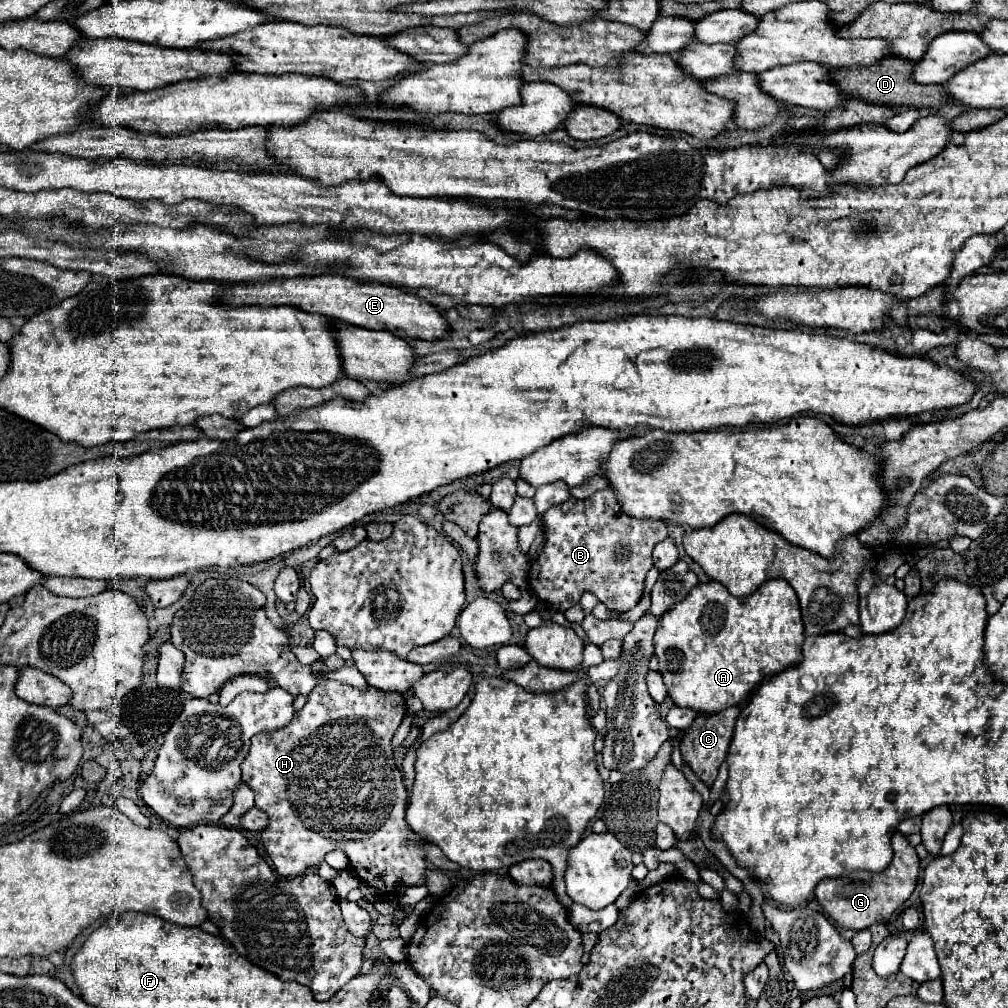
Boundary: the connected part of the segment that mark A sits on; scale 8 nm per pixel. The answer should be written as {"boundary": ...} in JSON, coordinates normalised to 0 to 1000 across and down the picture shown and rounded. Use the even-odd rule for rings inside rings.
{"boundary":[[[763,574],[741,592],[727,592],[713,576],[701,576],[654,614],[650,650],[672,701],[711,707],[733,699],[757,672],[795,658],[797,636],[793,594],[779,574]]]}

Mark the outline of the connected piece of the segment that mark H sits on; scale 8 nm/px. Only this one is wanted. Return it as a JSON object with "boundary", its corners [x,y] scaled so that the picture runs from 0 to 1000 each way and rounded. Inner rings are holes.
{"boundary":[[[320,676],[316,678],[309,689],[307,695],[303,697],[301,703],[297,703],[289,717],[285,717],[285,721],[277,723],[277,725],[267,725],[267,727],[257,727],[249,733],[249,743],[245,753],[241,755],[241,777],[247,779],[253,787],[253,801],[257,801],[259,805],[263,805],[267,809],[267,818],[265,822],[259,826],[261,838],[265,848],[271,852],[273,862],[279,870],[293,870],[299,868],[303,862],[307,860],[314,860],[320,850],[330,844],[330,842],[338,842],[344,850],[346,856],[350,860],[350,864],[358,870],[360,876],[364,876],[366,880],[370,880],[372,884],[376,884],[378,888],[394,888],[398,882],[408,880],[408,878],[420,878],[422,876],[422,852],[424,852],[424,844],[420,842],[424,838],[424,834],[416,828],[412,828],[408,824],[408,820],[402,814],[402,803],[404,803],[404,783],[400,779],[400,771],[392,759],[390,753],[390,741],[388,741],[388,733],[394,725],[394,721],[398,719],[398,713],[402,709],[402,693],[398,688],[380,688],[380,686],[372,686],[370,682],[364,684],[352,684],[344,678],[338,676]]]}

